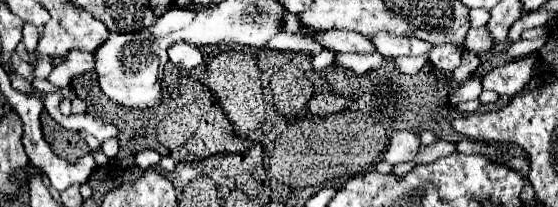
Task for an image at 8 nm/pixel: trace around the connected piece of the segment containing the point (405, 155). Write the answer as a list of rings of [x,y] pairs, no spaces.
[[[401,130],[401,132],[393,132],[391,136],[391,144],[385,150],[385,160],[389,164],[399,164],[399,162],[409,162],[415,158],[415,154],[421,148],[421,138],[415,132],[409,130]]]

